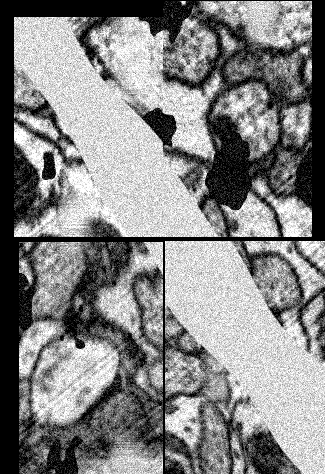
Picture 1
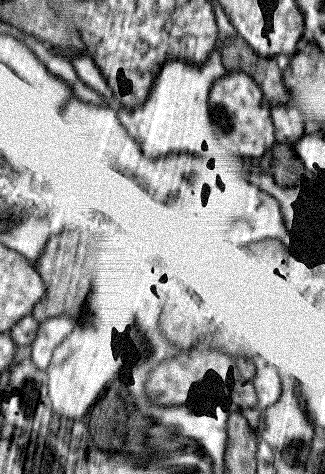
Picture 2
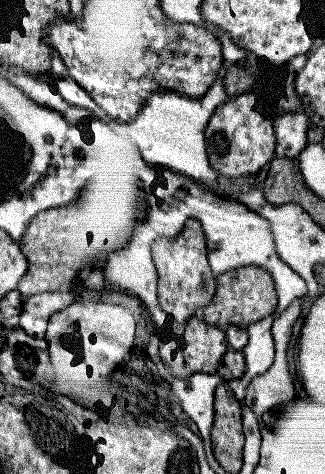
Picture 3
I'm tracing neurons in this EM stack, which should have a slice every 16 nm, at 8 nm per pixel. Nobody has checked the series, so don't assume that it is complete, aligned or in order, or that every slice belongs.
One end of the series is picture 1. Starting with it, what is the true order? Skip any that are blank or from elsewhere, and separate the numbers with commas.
1, 3, 2

